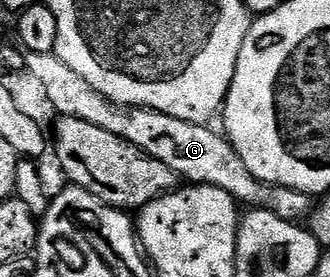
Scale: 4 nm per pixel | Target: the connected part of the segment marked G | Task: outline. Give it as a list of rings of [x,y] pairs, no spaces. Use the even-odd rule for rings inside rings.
[[[23,53],[26,72],[35,76],[43,93],[55,104],[59,117],[85,119],[93,123],[93,127],[101,127],[101,131],[109,131],[109,135],[117,135],[138,149],[143,149],[153,159],[161,159],[165,167],[169,167],[184,182],[196,185],[212,185],[225,191],[236,201],[251,209],[264,209],[273,212],[283,220],[303,223],[310,218],[313,208],[313,197],[310,193],[302,193],[293,187],[270,185],[258,181],[241,163],[241,155],[231,146],[222,132],[214,133],[207,123],[177,119],[173,115],[165,115],[156,109],[136,109],[126,105],[114,105],[105,99],[73,67],[61,63],[54,53]],[[247,204],[247,205],[246,205]]]

